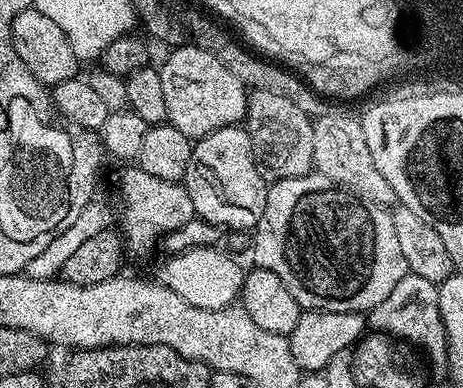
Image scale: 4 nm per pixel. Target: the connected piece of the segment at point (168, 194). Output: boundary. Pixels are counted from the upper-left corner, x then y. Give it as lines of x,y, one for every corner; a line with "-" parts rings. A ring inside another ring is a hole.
125,165
117,179
117,191
121,194
121,227
123,247
133,255
149,255
169,232
187,225
195,218
191,197
184,182
163,181
163,177
151,177
142,167

